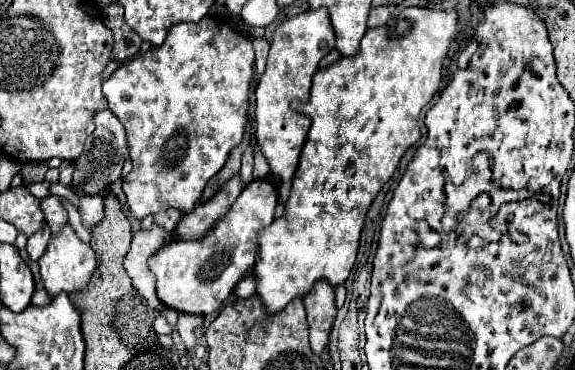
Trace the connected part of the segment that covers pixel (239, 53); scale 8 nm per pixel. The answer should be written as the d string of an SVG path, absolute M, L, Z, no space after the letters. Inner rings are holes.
M205 16L197 24L173 24L161 46L151 46L147 52L123 62L111 78L103 82L109 110L125 126L131 148L133 170L123 182L129 214L143 220L165 208L177 208L183 214L195 208L209 178L223 168L229 152L243 140L253 74L255 54L251 40L237 34L231 26L223 26L217 18Z

